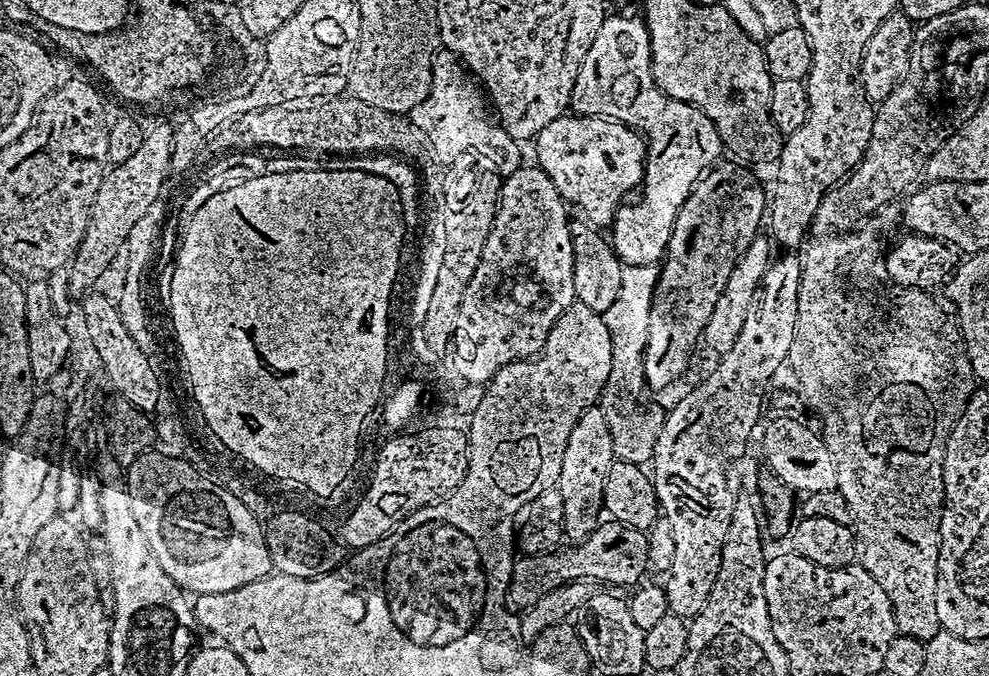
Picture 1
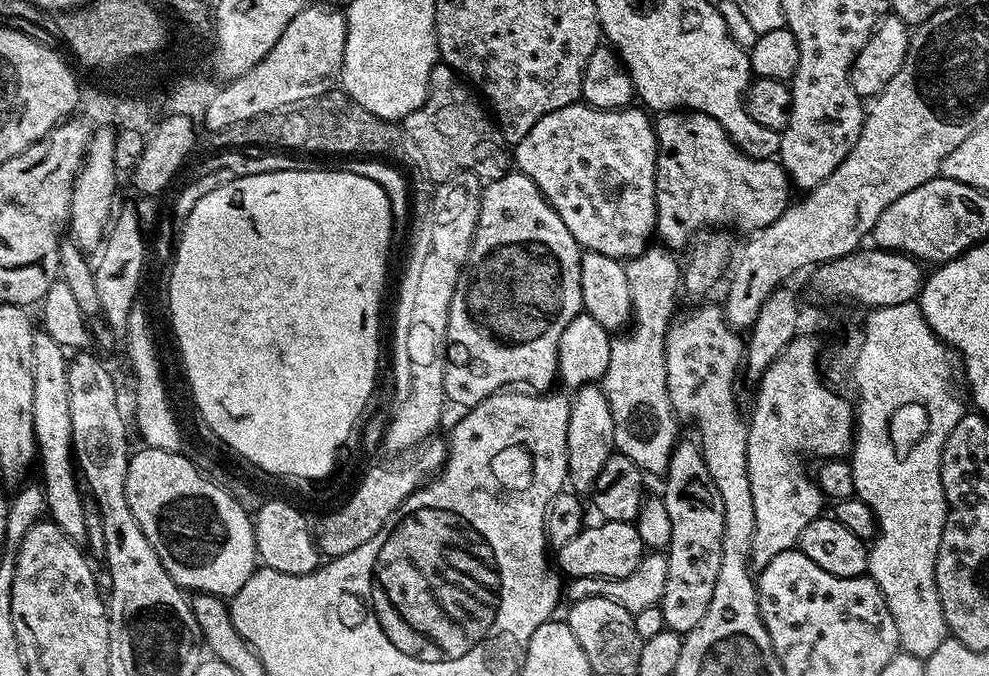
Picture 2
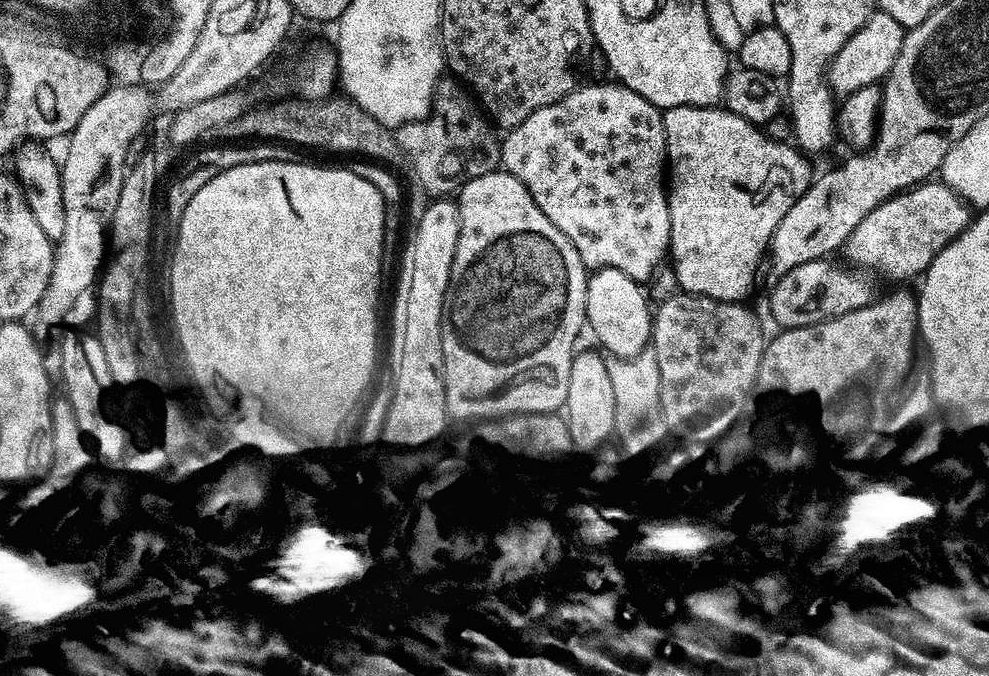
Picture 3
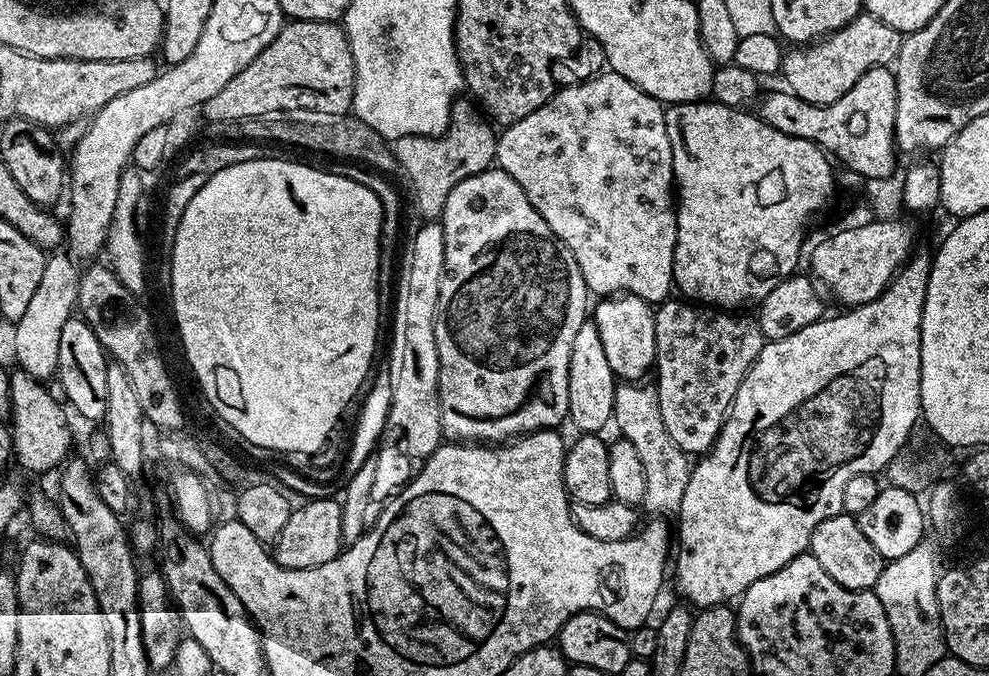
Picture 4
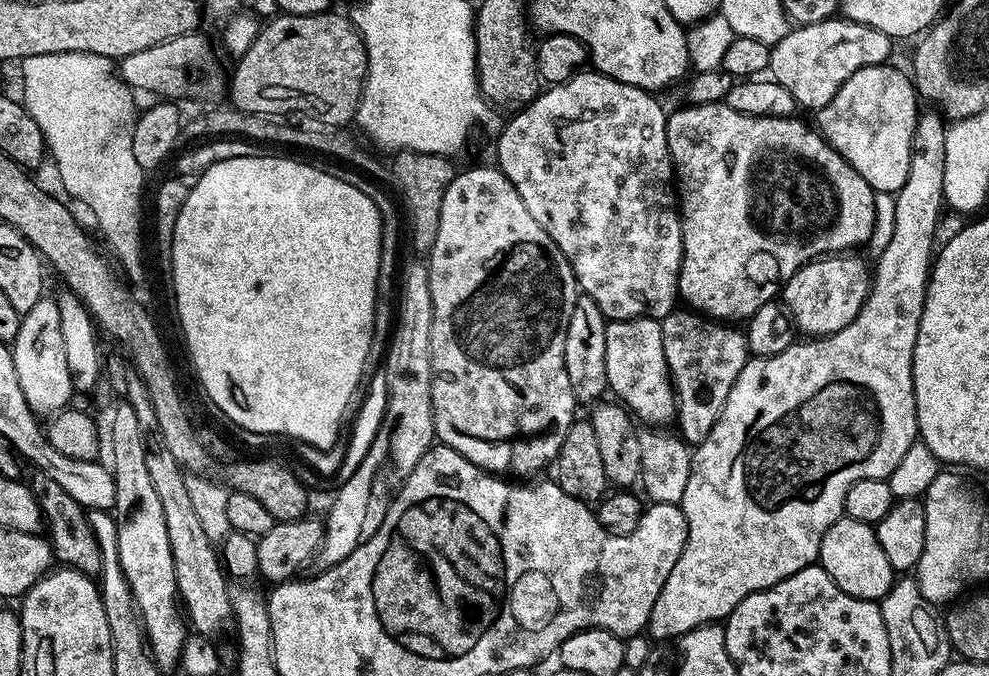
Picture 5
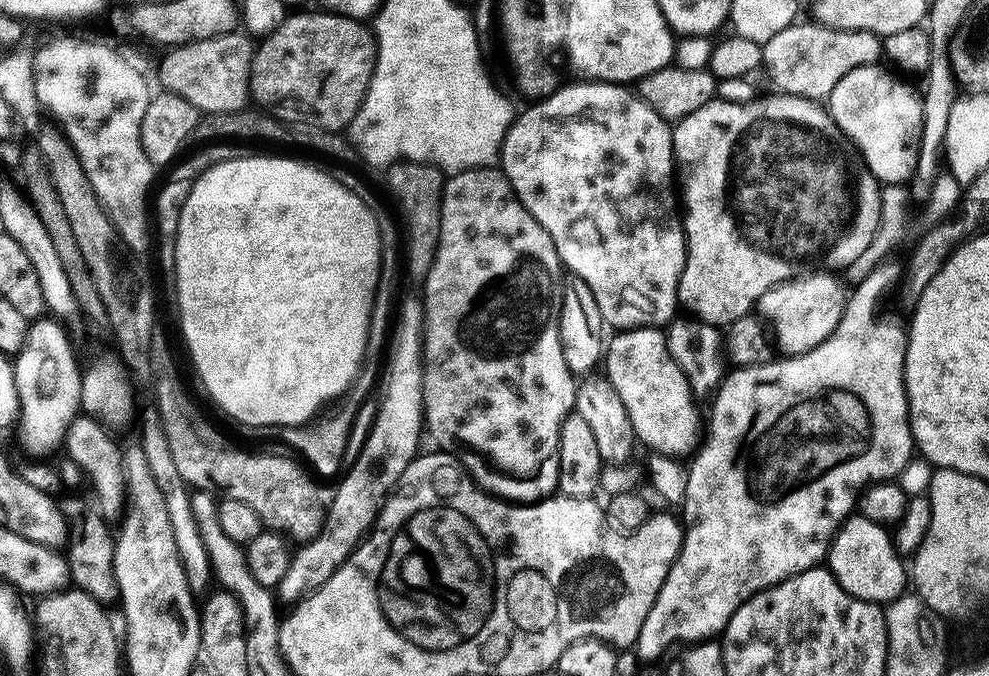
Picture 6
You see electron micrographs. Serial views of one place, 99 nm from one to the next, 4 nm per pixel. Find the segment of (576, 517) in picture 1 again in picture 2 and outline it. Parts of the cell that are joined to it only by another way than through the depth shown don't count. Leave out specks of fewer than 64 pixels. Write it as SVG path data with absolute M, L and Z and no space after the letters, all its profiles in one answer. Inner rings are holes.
M599 383L583 384L575 389L570 403L572 409L566 430L567 483L571 491L588 494L591 493L592 484L598 478L598 470L606 466L606 458L614 455L614 418L610 414L610 402L606 402L606 394Z

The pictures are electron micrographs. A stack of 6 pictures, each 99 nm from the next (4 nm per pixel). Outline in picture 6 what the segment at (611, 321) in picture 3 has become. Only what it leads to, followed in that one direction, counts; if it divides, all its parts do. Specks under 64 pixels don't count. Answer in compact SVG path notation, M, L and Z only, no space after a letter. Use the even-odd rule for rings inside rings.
M653 326L620 330L613 336L606 344L606 375L626 406L635 439L661 456L691 457L702 440L700 408L686 374L670 354L667 335Z

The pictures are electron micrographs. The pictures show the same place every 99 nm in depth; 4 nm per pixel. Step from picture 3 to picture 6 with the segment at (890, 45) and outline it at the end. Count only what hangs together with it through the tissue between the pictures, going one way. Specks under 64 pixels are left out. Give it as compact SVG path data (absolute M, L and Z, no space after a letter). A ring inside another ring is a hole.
M815 22L791 24L782 34L774 34L762 46L762 68L768 71L777 93L805 96L817 102L829 97L846 74L859 67L879 65L882 40L866 30L838 30Z

